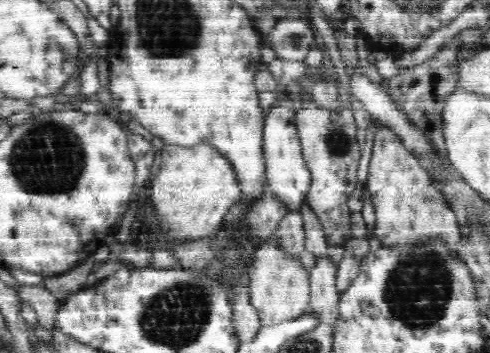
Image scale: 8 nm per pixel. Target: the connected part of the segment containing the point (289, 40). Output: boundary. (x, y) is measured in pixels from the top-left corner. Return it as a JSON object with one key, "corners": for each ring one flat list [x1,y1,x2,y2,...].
{"corners":[[305,17,298,19,282,19,278,20,271,32,267,35,269,49,275,51,275,56,279,60,293,61,295,63,302,63,307,58,308,52,313,47,318,34,315,29,309,26]]}

